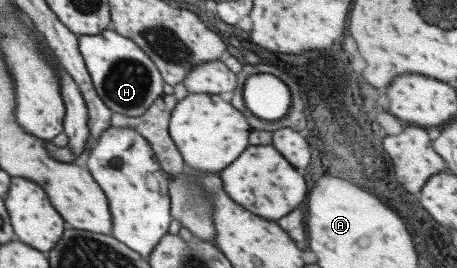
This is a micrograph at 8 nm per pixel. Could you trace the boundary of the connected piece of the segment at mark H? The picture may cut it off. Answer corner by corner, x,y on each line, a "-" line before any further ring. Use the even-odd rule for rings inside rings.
115,30
78,36
78,52
84,61
96,94
112,113
129,117
141,115
162,94
164,81
149,56
132,40

